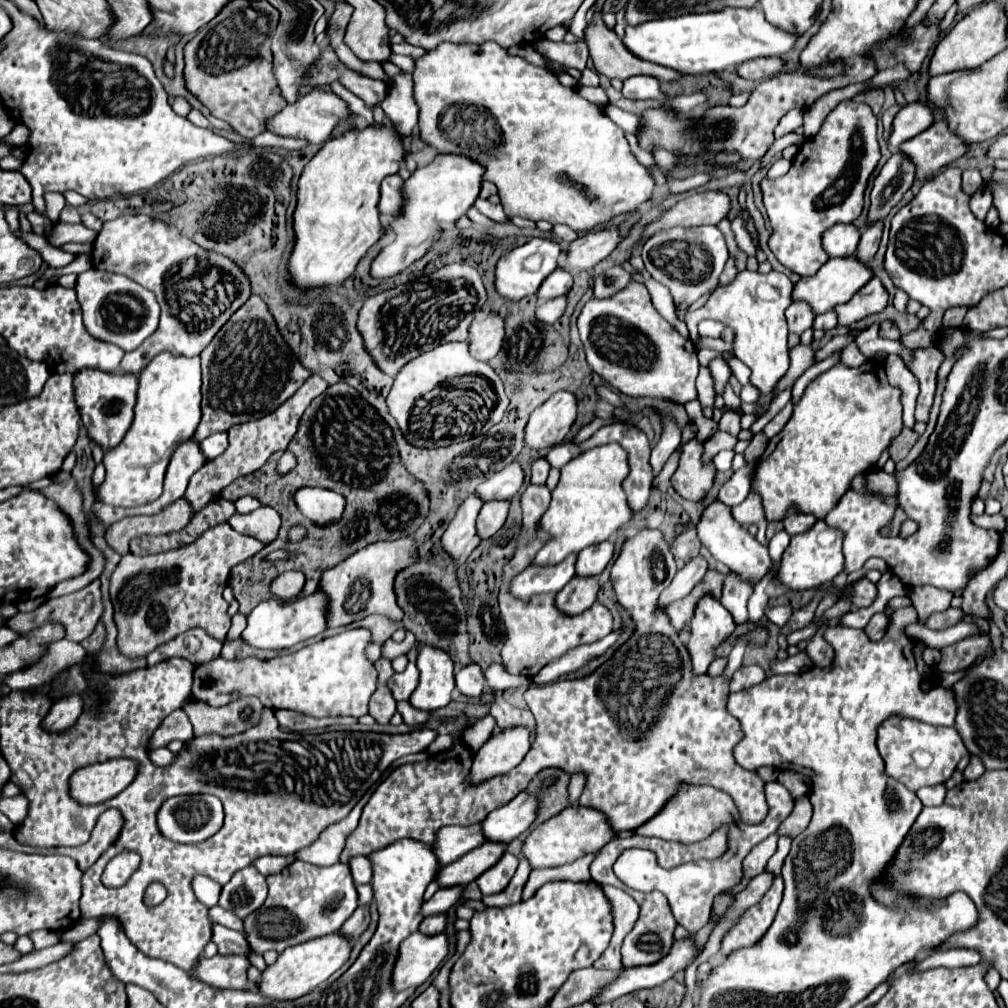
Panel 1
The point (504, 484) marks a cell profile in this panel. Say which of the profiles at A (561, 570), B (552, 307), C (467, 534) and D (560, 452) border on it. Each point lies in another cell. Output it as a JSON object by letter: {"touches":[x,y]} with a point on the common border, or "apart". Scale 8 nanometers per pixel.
{"A":"apart","B":"apart","C":{"touches":[479,495]},"D":"apart"}

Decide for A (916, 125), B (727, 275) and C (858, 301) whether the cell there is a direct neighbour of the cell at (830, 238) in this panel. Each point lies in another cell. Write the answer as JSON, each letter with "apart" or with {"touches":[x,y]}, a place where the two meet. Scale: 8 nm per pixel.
{"A":"apart","B":"apart","C":"apart"}

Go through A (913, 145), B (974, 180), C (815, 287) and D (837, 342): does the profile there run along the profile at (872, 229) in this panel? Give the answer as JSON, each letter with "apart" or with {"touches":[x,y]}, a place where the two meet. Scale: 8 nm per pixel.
{"A":"apart","B":"apart","C":{"touches":[860,260]},"D":"apart"}

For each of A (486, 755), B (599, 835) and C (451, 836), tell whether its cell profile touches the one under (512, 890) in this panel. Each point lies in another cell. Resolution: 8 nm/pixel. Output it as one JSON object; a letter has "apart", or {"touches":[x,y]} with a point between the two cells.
{"A":"apart","B":{"touches":[528,861]},"C":"apart"}

